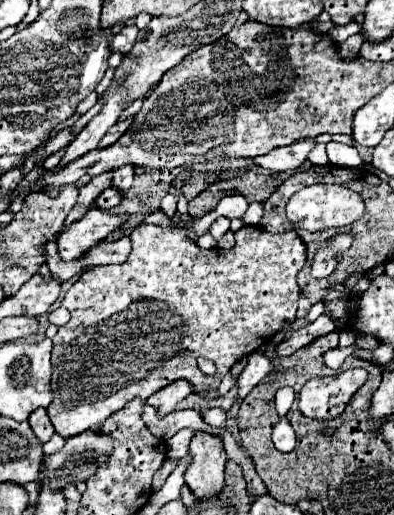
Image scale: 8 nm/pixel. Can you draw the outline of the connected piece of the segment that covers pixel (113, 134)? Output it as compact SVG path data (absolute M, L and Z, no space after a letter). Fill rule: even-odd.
M128 116L124 122L118 122L118 124L114 124L106 134L104 134L104 138L100 140L100 148L104 148L104 146L110 146L110 144L114 144L126 130L128 130L128 126L132 124L132 116Z

